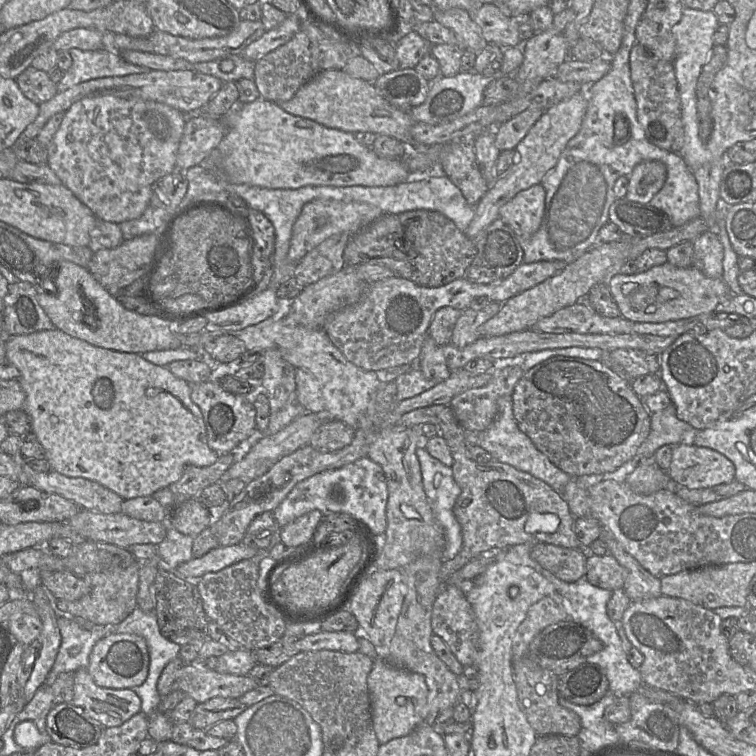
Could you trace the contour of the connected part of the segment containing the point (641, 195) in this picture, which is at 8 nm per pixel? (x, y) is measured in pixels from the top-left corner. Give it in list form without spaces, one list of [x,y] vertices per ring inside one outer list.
[[[643,161],[637,164],[628,176],[629,183],[625,197],[633,202],[649,203],[663,187],[666,177],[666,166],[662,162]]]

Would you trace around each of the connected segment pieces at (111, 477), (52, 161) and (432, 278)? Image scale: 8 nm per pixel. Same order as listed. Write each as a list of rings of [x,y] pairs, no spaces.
[[[59,329],[38,331],[26,335],[9,336],[5,344],[5,358],[19,370],[18,381],[25,392],[23,409],[31,422],[31,431],[43,448],[43,456],[52,470],[68,476],[82,477],[98,482],[119,495],[123,500],[152,496],[159,489],[177,482],[186,466],[209,466],[216,462],[219,454],[207,444],[207,433],[200,408],[191,400],[191,387],[183,379],[176,377],[168,367],[157,366],[145,360],[140,354],[119,352],[100,348],[86,341],[72,337]]]
[[[110,95],[87,97],[64,113],[58,131],[47,146],[47,165],[99,220],[116,224],[134,220],[149,206],[152,185],[177,170],[177,153],[185,123],[184,113],[163,103]]]
[[[413,210],[399,214],[383,214],[371,224],[351,235],[343,252],[345,265],[378,264],[419,286],[439,287],[456,279],[465,278],[466,271],[476,254],[474,240],[457,228],[455,223],[436,211]]]

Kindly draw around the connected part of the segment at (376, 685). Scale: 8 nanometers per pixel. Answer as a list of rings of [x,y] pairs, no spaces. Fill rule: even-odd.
[[[380,658],[374,660],[367,685],[373,729],[379,743],[384,744],[408,735],[419,724],[428,721],[428,687],[422,674],[396,667]]]

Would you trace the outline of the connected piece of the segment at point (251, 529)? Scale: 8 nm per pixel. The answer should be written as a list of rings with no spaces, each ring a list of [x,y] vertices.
[[[273,511],[262,512],[250,522],[241,543],[269,552],[280,541],[280,529]]]

